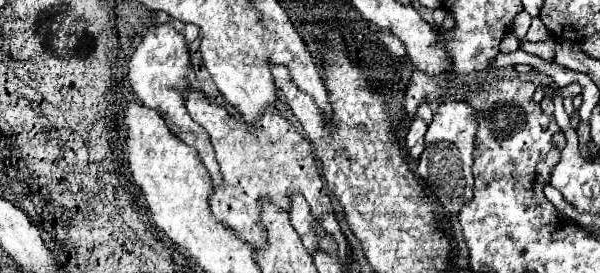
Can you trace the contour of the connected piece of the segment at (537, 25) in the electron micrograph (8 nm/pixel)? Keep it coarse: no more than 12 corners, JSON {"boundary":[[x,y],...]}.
{"boundary":[[535,16],[523,42],[541,42],[551,38],[547,28],[543,28],[541,20]]}

